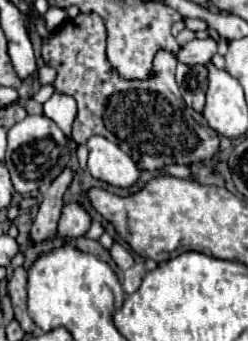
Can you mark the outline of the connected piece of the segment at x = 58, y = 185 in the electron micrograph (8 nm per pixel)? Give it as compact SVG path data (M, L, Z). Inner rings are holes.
M64 168L62 174L56 176L54 182L50 184L50 188L44 192L44 198L40 202L40 208L38 208L38 214L34 218L32 232L30 232L34 244L50 240L56 234L58 218L62 212L62 196L64 196L70 180L72 180L72 170Z

